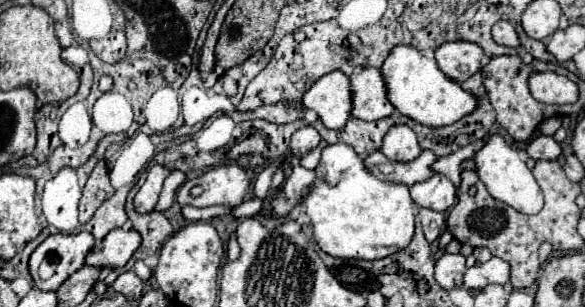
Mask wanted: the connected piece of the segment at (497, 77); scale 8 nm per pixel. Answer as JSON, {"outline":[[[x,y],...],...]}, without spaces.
{"outline":[[[493,56],[481,70],[483,74],[483,86],[487,90],[489,102],[495,108],[497,122],[509,132],[509,136],[517,142],[527,142],[531,134],[537,130],[537,126],[547,116],[547,106],[537,102],[529,94],[527,78],[535,68],[531,64],[525,64],[519,56]]]}

